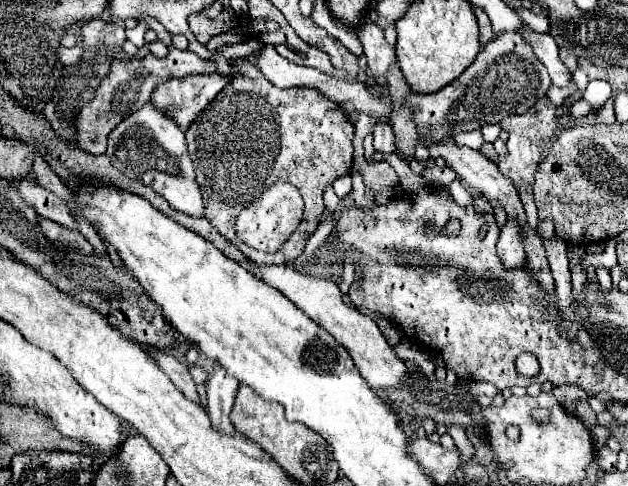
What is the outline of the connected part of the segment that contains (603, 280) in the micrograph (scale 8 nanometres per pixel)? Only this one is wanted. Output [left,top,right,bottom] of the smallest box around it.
[596,267,612,292]

